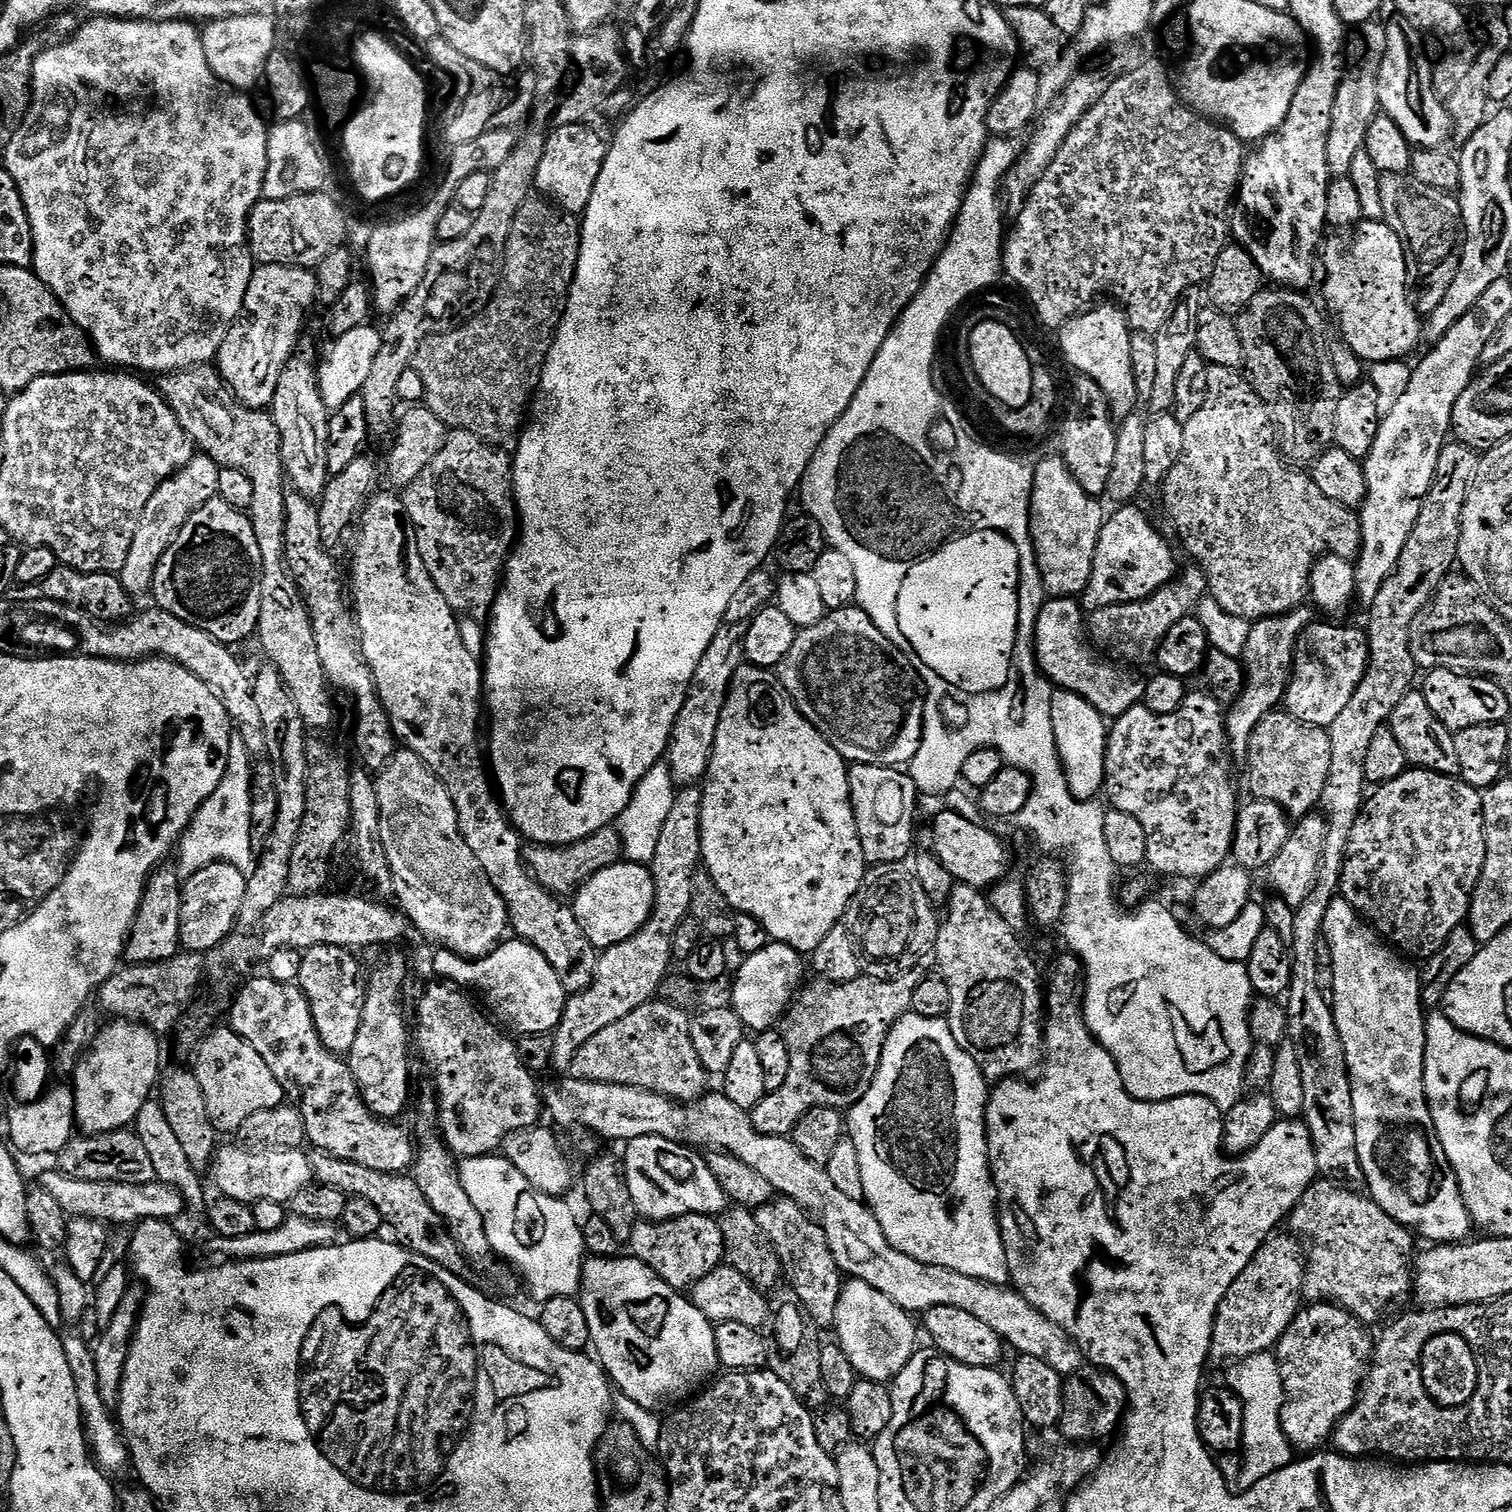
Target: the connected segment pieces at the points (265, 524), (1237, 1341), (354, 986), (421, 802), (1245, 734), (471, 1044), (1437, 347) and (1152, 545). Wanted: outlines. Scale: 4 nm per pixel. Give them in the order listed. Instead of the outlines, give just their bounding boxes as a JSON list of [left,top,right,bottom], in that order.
[[158,367,336,729],[1211,1234,1306,1362],[298,946,365,1057],[375,750,509,958],[1226,606,1314,761],[414,982,541,1158],[1354,314,1495,602],[1082,506,1177,610]]

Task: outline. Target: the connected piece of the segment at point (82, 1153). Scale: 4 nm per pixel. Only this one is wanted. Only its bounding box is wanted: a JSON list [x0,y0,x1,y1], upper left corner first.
[58,1129,156,1184]

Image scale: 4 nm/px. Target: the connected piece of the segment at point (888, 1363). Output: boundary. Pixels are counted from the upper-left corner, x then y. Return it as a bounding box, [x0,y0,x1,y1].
[834,1278,918,1384]

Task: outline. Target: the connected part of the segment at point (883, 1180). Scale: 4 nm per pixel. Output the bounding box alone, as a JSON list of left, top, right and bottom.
[846,1010,1010,1286]

